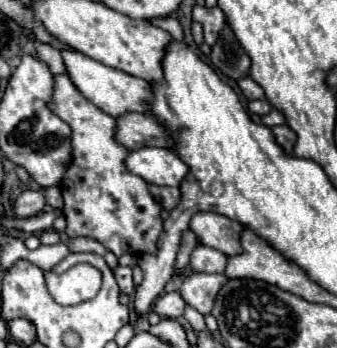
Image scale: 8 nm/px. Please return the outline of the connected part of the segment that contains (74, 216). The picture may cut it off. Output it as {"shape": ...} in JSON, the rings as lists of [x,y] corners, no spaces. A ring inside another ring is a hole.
{"shape":[[[57,74],[55,78],[55,88],[53,88],[53,100],[47,104],[49,110],[53,114],[57,114],[61,120],[65,120],[71,126],[71,166],[67,168],[63,182],[61,182],[61,192],[63,192],[63,214],[67,220],[67,236],[75,238],[75,236],[89,236],[99,240],[107,250],[111,250],[115,256],[121,256],[125,252],[129,254],[145,254],[149,250],[153,250],[153,246],[157,246],[157,238],[161,236],[161,206],[157,206],[157,202],[153,202],[153,198],[149,198],[149,190],[147,190],[147,182],[141,182],[141,178],[137,178],[135,174],[129,174],[125,170],[125,154],[129,154],[129,150],[125,150],[121,144],[117,144],[113,140],[113,122],[115,118],[105,114],[103,110],[99,110],[97,106],[93,106],[75,86],[73,82],[69,82],[67,74]]]}

